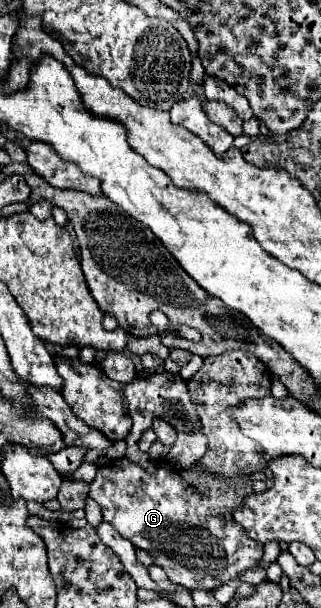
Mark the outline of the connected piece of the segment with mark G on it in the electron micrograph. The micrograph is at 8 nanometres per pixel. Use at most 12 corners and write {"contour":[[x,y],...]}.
{"contour":[[125,456],[88,495],[172,583],[214,591],[262,559],[232,521],[252,483]]}

